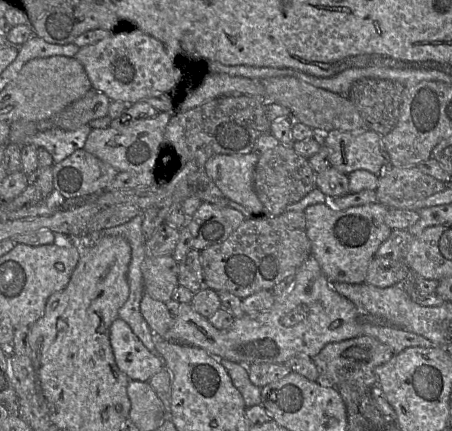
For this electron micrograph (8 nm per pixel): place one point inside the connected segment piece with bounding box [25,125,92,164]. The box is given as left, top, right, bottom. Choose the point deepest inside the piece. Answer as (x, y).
(60, 143)

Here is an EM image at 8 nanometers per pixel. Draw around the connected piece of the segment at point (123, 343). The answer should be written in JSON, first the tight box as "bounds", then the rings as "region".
{"bounds":[110,317,164,382],"region":[[[119,317],[110,327],[110,343],[118,368],[131,380],[148,382],[164,368],[161,356],[152,353]]]}

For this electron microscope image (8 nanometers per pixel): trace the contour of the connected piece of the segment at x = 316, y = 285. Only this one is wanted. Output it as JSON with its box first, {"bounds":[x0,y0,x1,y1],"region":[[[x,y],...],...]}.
{"bounds":[169,255,435,366],"region":[[[313,255],[306,259],[293,277],[294,287],[283,300],[275,301],[270,309],[263,312],[245,313],[242,317],[236,317],[232,326],[225,330],[215,328],[206,317],[194,311],[190,304],[181,304],[178,314],[174,316],[174,323],[169,331],[169,340],[202,348],[212,356],[218,356],[245,366],[257,363],[283,364],[296,354],[306,354],[313,358],[329,343],[340,342],[358,336],[371,336],[387,345],[394,354],[400,353],[409,347],[435,347],[431,340],[416,333],[391,325],[362,322],[363,312],[352,301],[337,293],[330,286]]]}

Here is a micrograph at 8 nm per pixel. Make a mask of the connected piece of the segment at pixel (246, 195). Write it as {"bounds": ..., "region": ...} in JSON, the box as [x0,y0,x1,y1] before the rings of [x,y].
{"bounds":[203,152,267,213],"region":[[[254,152],[216,155],[206,162],[203,171],[228,199],[254,213],[267,213],[254,189],[254,171],[258,159],[259,155]]]}

